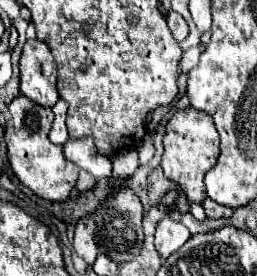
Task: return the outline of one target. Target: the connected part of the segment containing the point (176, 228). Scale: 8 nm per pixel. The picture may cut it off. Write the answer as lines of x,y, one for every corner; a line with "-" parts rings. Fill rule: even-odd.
162,219
156,225
156,251
162,259
168,259
190,239
190,231
174,219

